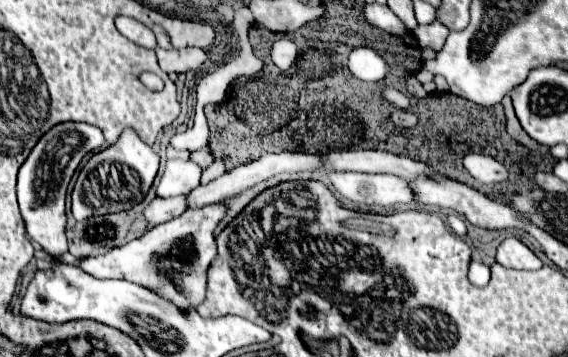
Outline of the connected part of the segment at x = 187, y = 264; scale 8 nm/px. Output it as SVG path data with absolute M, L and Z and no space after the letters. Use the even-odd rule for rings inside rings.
M221 203L201 209L187 209L183 215L149 229L145 235L125 243L123 247L115 247L97 257L73 259L71 263L79 265L85 273L97 279L127 279L143 285L163 295L163 299L175 303L179 311L191 311L199 307L201 299L205 299L207 267L217 255L213 229L223 215L225 207Z

